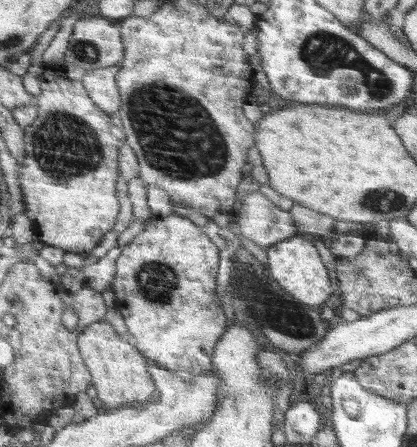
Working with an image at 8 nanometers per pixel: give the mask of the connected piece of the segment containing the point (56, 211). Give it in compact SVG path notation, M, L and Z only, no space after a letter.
M46 66L42 74L42 88L37 104L40 108L39 118L26 129L28 155L21 166L19 178L26 197L27 213L35 221L37 240L67 252L91 252L114 230L115 218L121 212L115 182L119 180L117 156L119 148L125 144L125 134L115 126L110 112L95 102L85 83L71 80L64 69Z

